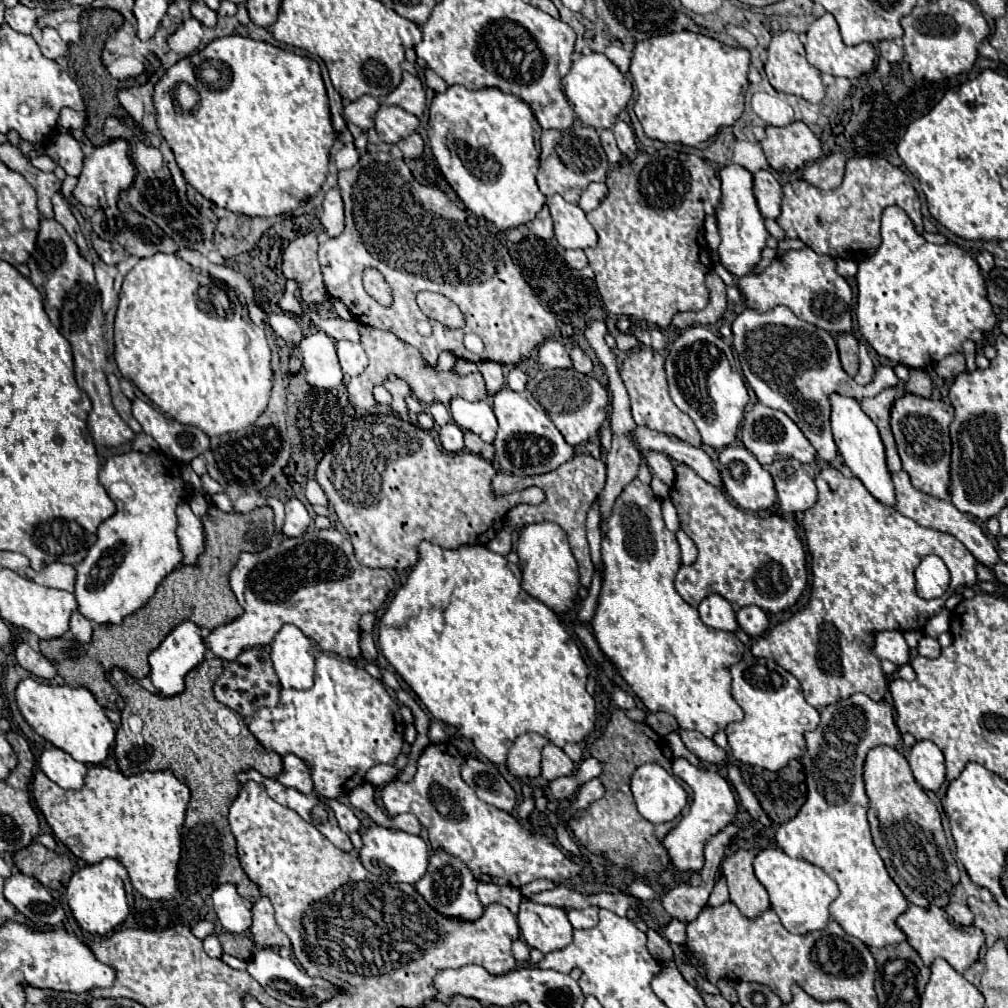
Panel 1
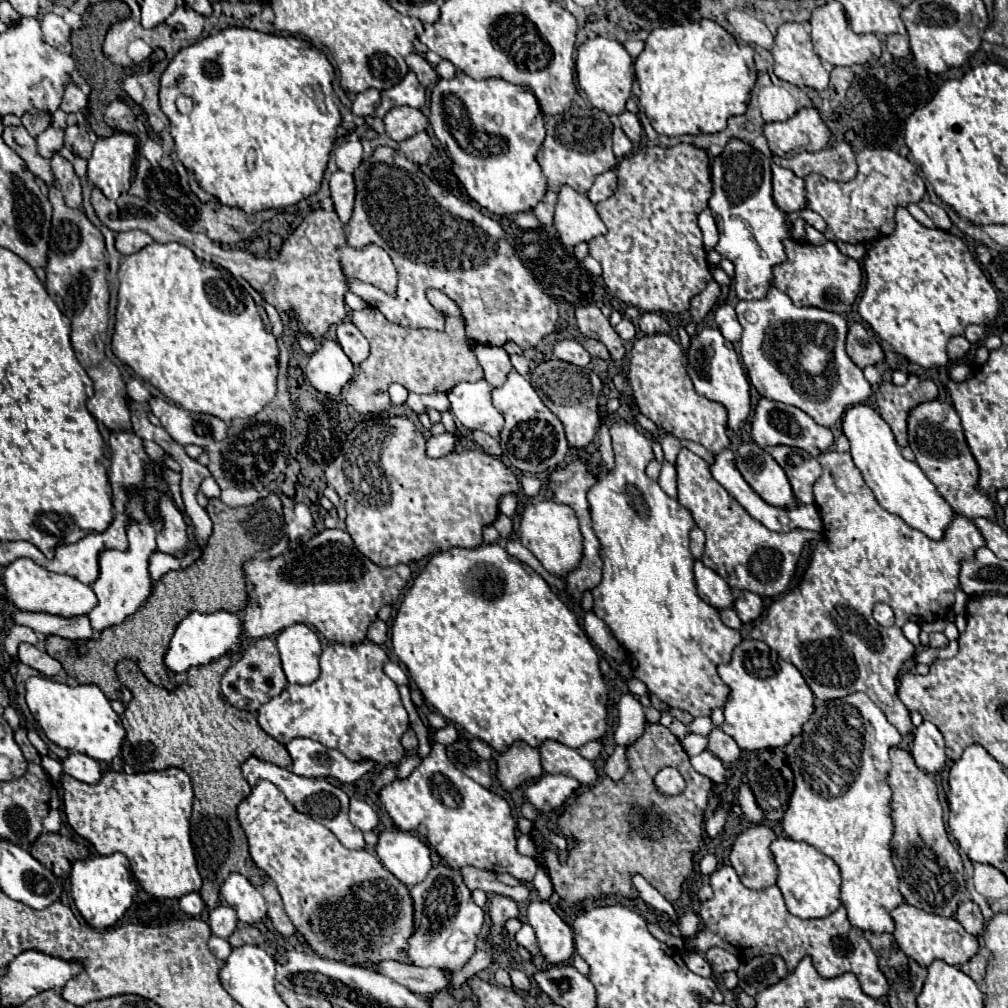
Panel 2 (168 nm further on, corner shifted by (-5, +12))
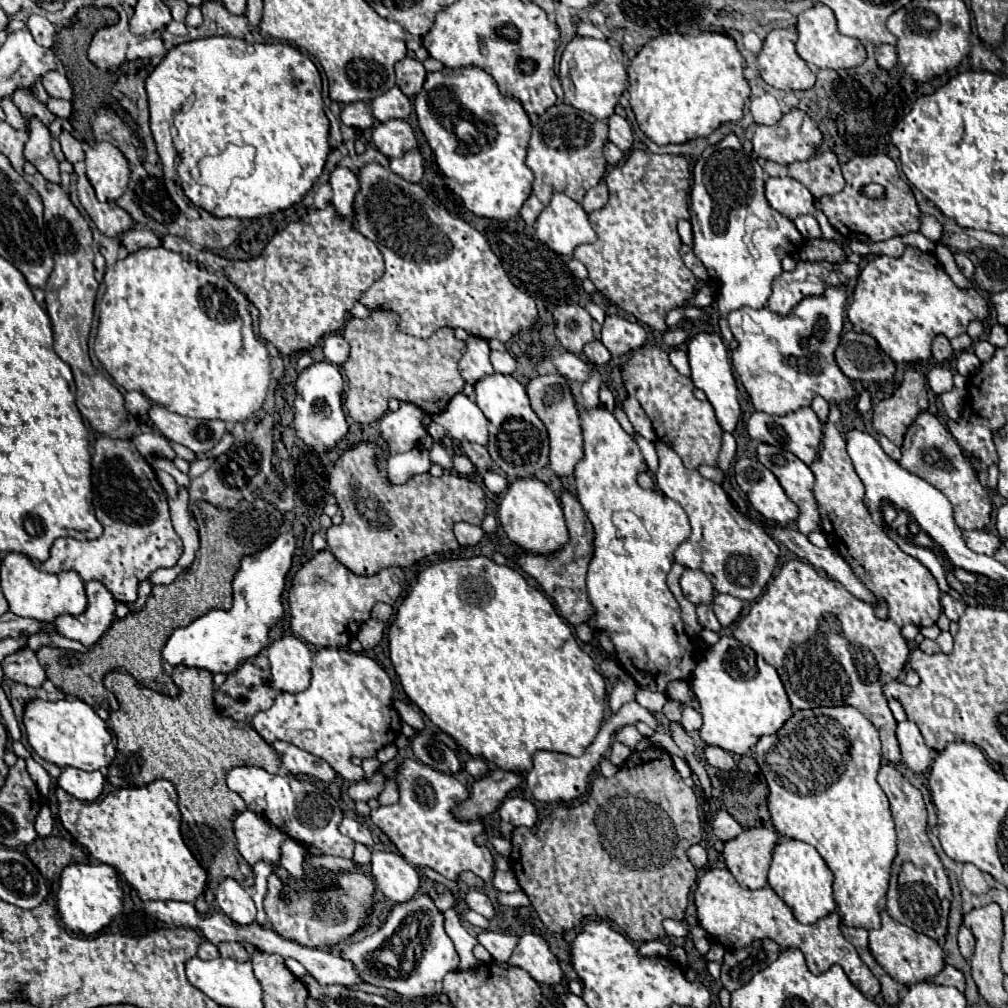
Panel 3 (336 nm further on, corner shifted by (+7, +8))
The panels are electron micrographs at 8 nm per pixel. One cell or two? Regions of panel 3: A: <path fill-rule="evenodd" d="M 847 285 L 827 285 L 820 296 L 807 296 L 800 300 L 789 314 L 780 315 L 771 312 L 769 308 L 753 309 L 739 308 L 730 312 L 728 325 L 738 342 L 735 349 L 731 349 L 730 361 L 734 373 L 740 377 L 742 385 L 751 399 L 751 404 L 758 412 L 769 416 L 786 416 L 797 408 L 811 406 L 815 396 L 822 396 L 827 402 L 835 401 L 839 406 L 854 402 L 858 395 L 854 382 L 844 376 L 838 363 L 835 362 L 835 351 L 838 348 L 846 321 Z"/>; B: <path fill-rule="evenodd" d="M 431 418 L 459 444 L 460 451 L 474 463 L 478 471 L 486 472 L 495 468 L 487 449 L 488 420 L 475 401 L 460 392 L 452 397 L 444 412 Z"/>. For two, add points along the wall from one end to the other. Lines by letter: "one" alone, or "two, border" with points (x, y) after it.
A: one
B: two, border (458, 443), (467, 440), (486, 446)

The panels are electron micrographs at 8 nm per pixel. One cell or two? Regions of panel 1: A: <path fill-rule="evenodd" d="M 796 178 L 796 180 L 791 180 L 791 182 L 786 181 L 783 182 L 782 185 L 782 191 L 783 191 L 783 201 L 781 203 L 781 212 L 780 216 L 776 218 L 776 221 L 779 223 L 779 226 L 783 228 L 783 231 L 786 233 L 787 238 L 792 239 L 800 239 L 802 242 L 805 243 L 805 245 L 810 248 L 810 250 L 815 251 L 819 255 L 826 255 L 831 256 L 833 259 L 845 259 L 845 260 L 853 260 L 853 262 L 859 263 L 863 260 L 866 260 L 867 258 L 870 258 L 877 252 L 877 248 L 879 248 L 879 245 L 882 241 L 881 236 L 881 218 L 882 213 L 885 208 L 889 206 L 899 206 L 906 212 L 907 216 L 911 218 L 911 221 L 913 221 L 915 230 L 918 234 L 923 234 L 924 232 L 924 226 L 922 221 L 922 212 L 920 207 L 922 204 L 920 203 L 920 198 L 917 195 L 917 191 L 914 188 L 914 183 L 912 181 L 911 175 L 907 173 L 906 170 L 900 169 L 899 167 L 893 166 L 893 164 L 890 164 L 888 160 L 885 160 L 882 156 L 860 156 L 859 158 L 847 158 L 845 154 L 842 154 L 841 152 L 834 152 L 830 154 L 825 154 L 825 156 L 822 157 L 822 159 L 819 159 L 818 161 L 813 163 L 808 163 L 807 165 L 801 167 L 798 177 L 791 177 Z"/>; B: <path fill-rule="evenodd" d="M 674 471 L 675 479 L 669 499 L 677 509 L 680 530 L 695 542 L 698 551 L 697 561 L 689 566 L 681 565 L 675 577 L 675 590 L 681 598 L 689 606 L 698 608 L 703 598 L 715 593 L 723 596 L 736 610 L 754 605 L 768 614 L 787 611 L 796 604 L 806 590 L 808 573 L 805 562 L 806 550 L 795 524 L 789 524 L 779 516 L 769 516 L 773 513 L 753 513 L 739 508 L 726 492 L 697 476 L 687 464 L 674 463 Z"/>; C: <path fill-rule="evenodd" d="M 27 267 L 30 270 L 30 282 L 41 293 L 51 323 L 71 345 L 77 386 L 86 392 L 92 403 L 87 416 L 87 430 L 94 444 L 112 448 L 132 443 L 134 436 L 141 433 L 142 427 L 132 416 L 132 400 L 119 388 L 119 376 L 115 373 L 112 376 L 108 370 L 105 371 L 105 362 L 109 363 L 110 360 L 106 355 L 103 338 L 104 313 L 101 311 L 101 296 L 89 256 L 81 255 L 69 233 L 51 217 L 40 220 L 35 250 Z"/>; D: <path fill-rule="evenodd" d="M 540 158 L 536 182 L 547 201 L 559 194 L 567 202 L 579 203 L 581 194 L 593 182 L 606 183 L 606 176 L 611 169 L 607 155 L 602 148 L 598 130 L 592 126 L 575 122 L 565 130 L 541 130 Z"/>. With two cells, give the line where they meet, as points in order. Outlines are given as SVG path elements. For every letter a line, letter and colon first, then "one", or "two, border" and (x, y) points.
A: two, border (848, 158), (845, 162), (842, 181), (837, 187), (826, 190), (821, 189), (797, 177)
B: one
C: two, border (108, 373), (106, 379), (112, 406), (128, 427), (136, 434)
D: one

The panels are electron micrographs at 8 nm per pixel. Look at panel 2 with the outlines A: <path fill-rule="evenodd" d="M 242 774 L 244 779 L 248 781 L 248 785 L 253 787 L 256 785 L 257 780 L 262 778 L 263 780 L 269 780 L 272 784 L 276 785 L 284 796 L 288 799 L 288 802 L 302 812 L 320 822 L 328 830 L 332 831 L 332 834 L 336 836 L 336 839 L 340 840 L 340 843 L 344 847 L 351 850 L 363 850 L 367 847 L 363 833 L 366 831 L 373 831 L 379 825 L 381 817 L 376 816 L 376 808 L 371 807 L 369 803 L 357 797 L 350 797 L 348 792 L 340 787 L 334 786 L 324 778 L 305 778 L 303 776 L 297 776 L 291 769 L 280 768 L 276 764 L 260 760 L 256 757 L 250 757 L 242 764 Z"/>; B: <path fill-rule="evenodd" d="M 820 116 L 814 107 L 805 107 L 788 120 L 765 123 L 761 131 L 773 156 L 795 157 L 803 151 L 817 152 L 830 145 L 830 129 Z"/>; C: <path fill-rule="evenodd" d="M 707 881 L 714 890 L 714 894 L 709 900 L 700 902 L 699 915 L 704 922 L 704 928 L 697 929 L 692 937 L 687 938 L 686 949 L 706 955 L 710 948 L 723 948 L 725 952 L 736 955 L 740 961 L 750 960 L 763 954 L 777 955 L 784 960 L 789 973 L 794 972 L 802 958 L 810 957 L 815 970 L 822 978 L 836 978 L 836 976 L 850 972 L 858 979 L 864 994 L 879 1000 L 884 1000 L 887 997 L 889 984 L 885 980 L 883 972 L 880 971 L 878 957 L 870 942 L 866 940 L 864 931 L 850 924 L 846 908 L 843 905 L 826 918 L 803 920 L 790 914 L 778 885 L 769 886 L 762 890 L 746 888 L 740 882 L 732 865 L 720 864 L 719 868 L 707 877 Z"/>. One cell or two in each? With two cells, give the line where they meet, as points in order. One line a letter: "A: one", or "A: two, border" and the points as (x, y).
A: two, border (350, 797), (348, 799), (348, 818), (362, 833)
B: one
C: one

